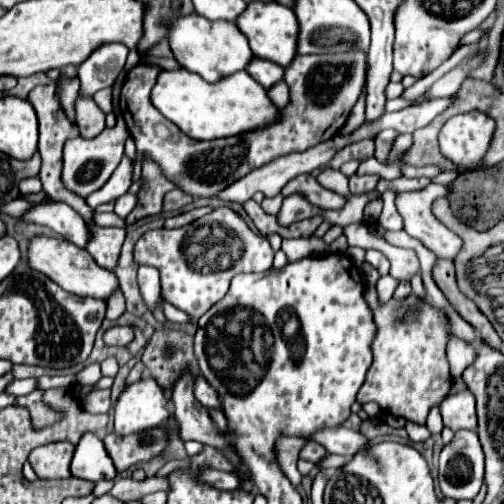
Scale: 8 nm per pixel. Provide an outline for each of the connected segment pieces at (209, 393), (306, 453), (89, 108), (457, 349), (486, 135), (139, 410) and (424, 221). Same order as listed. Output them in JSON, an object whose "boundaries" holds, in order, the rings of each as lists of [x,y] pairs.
{"boundaries":[[[[197,375],[197,379],[195,379],[195,397],[201,401],[203,407],[221,409],[221,403],[219,403],[219,399],[217,399],[215,389],[203,379],[203,375]]],[[[309,441],[309,443],[301,449],[299,457],[301,457],[301,459],[307,459],[307,461],[311,461],[311,463],[317,463],[317,461],[321,461],[321,459],[325,457],[325,447],[319,445],[319,443],[315,443],[315,441]]],[[[77,97],[77,127],[83,137],[95,137],[105,127],[105,113],[95,105],[93,99]]],[[[451,335],[449,343],[447,343],[447,361],[449,361],[449,367],[451,367],[451,375],[455,379],[461,377],[461,373],[465,371],[467,365],[473,363],[473,359],[475,359],[475,345],[469,347],[469,343]]],[[[473,111],[473,115],[455,115],[442,127],[438,142],[441,153],[445,159],[449,159],[455,167],[463,171],[479,169],[483,167],[483,155],[487,153],[487,147],[491,147],[491,139],[495,133],[495,121],[479,111]]],[[[141,379],[129,385],[115,405],[115,433],[133,435],[163,425],[171,413],[163,387],[155,379]]],[[[431,183],[429,187],[421,189],[421,191],[411,191],[411,193],[401,193],[397,195],[395,199],[395,205],[397,205],[397,211],[401,213],[403,221],[405,221],[405,231],[419,239],[427,249],[431,249],[439,259],[455,259],[455,255],[461,251],[461,239],[459,235],[455,235],[453,231],[449,231],[439,219],[435,219],[435,215],[431,213],[431,205],[435,199],[439,197],[447,197],[451,193],[451,187],[449,185],[437,185],[437,183]]]]}

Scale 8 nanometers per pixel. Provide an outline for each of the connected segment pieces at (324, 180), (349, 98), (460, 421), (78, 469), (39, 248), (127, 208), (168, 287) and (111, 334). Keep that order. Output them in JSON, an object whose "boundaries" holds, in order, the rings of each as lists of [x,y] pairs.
{"boundaries":[[[[325,167],[325,169],[321,171],[321,175],[317,177],[317,181],[319,181],[323,187],[327,187],[327,189],[331,189],[331,191],[339,193],[339,195],[351,197],[351,193],[349,193],[349,187],[347,187],[349,179],[347,179],[347,177],[345,177],[345,175],[343,175],[339,169]]],[[[359,52],[343,53],[323,61],[319,55],[297,55],[285,69],[285,83],[289,85],[291,101],[285,109],[281,109],[281,121],[259,131],[213,141],[195,141],[183,135],[175,123],[155,111],[155,105],[149,97],[159,71],[163,71],[159,65],[141,61],[127,73],[127,81],[121,89],[121,113],[137,145],[137,155],[133,161],[133,183],[141,179],[143,159],[149,157],[159,163],[163,175],[167,175],[171,183],[175,183],[193,199],[199,199],[219,195],[223,187],[245,177],[251,169],[275,161],[277,157],[305,151],[321,141],[331,139],[345,125],[345,119],[349,117],[349,111],[353,109],[353,103],[363,89],[367,59]]],[[[463,391],[457,395],[447,397],[441,403],[441,415],[443,423],[453,429],[477,429],[477,417],[475,417],[475,397],[471,391]]],[[[85,433],[77,443],[77,449],[71,461],[71,473],[79,479],[87,479],[93,483],[101,479],[117,477],[117,469],[111,457],[107,455],[103,441],[93,433]]],[[[33,237],[31,245],[29,245],[29,265],[31,265],[31,269],[53,279],[65,291],[79,295],[79,297],[95,297],[95,299],[107,301],[119,289],[119,279],[113,271],[99,267],[95,263],[95,259],[91,259],[91,255],[87,255],[85,249],[75,247],[75,245],[67,243],[65,239]]],[[[125,193],[115,201],[115,213],[119,217],[127,217],[131,213],[131,209],[135,207],[135,203],[137,203],[137,195],[135,193]]],[[[231,207],[213,209],[187,227],[159,227],[143,233],[133,247],[133,257],[137,265],[159,269],[163,299],[185,311],[191,317],[191,323],[197,323],[211,305],[223,299],[237,273],[267,271],[267,267],[273,265],[273,249],[267,237],[253,233],[245,219]]],[[[113,325],[105,331],[105,345],[127,345],[133,339],[133,329],[129,325]]]]}

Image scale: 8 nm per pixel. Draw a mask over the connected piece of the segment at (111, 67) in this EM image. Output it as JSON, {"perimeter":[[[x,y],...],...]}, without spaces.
{"perimeter":[[[107,43],[95,49],[89,59],[79,67],[81,95],[93,97],[99,89],[111,87],[127,61],[129,49],[123,43]]]}

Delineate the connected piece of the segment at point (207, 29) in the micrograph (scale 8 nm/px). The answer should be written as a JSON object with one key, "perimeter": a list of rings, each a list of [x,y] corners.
{"perimeter":[[[187,15],[175,19],[169,31],[169,45],[181,67],[201,75],[205,81],[211,83],[215,83],[217,79],[225,79],[235,71],[245,71],[247,63],[251,63],[253,59],[253,51],[247,43],[247,37],[243,37],[235,23],[209,21],[201,15]]]}

